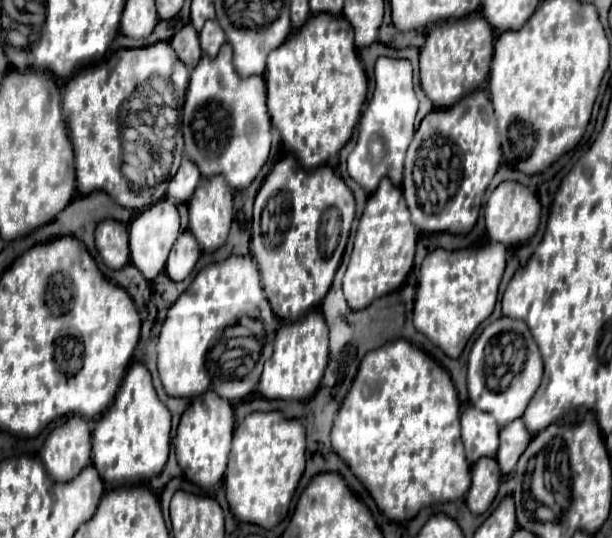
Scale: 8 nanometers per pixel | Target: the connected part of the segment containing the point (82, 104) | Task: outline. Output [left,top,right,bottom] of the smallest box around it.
[62,43,188,211]

